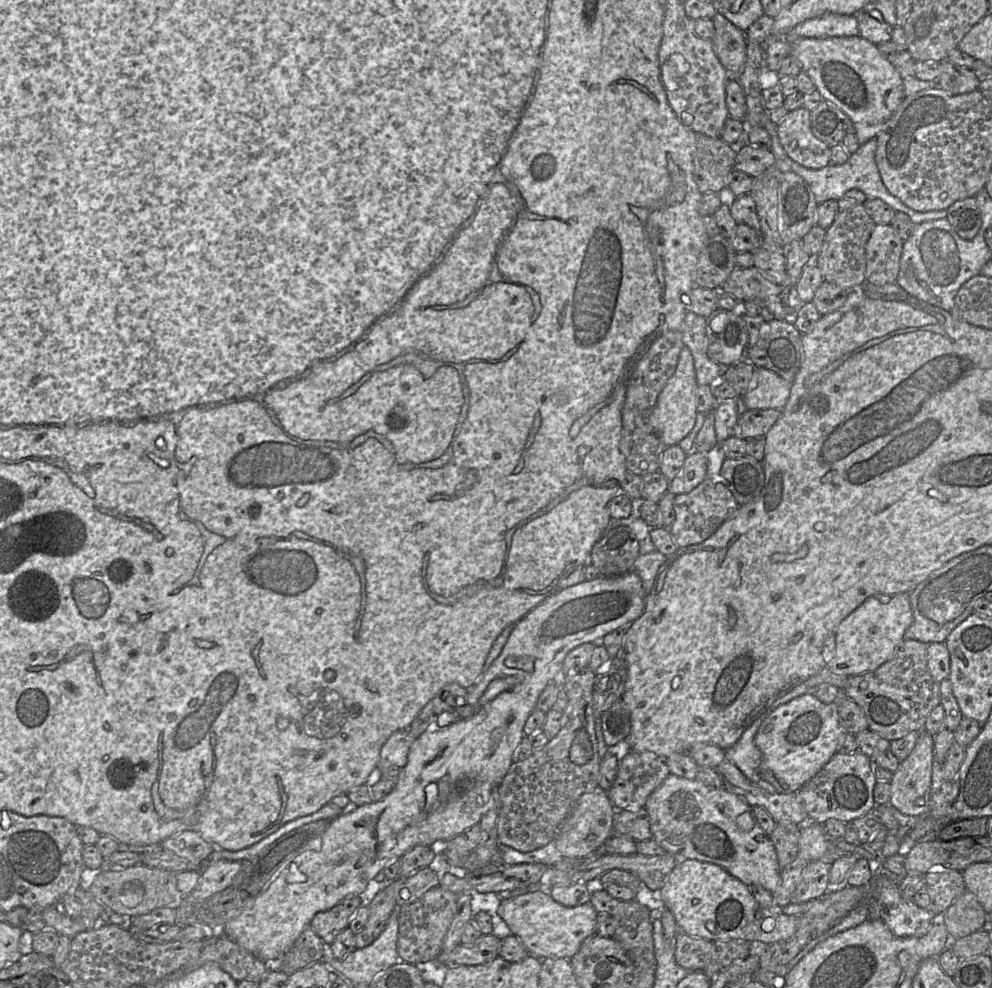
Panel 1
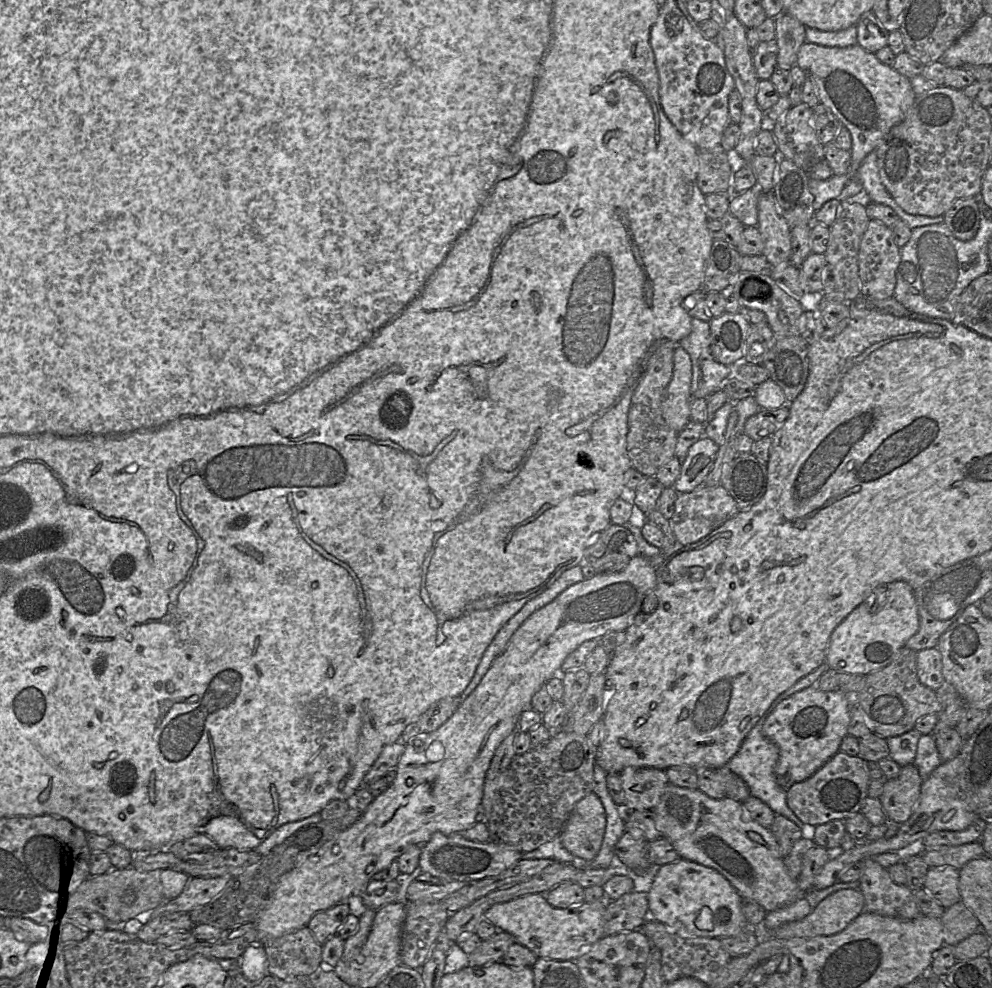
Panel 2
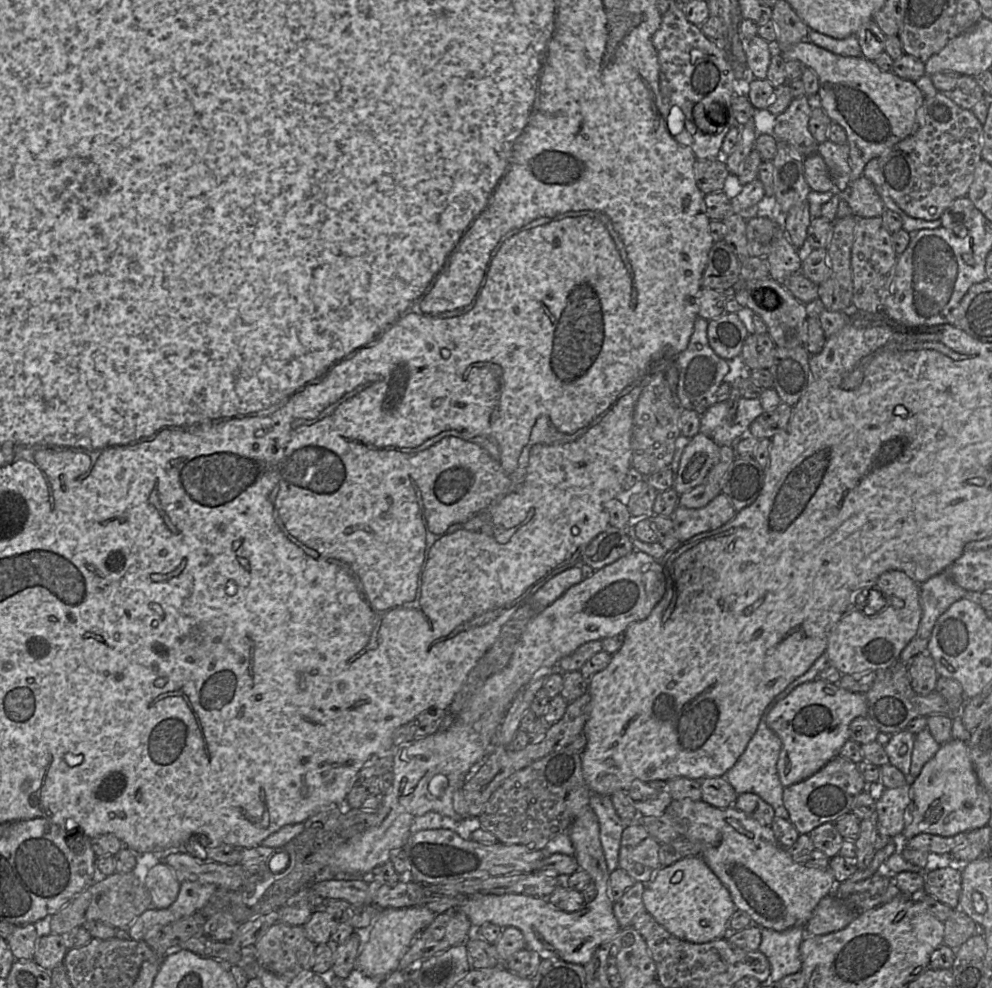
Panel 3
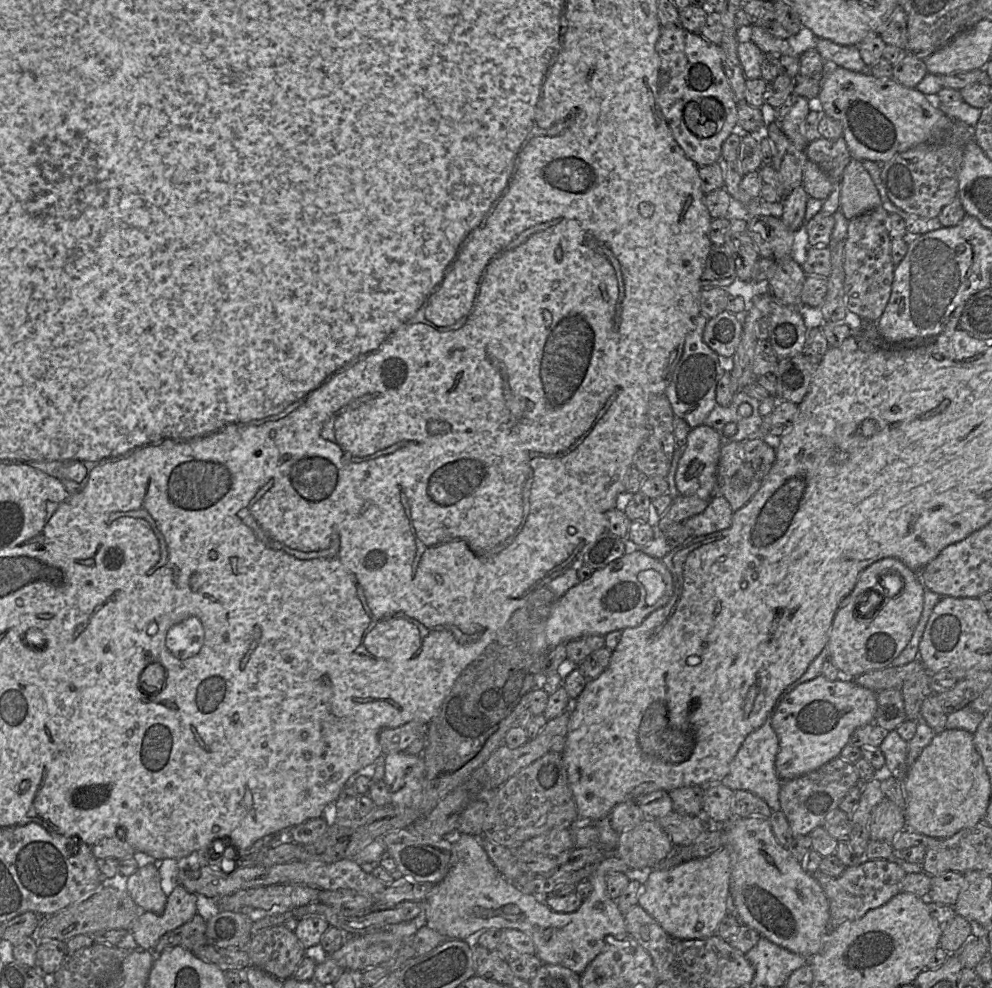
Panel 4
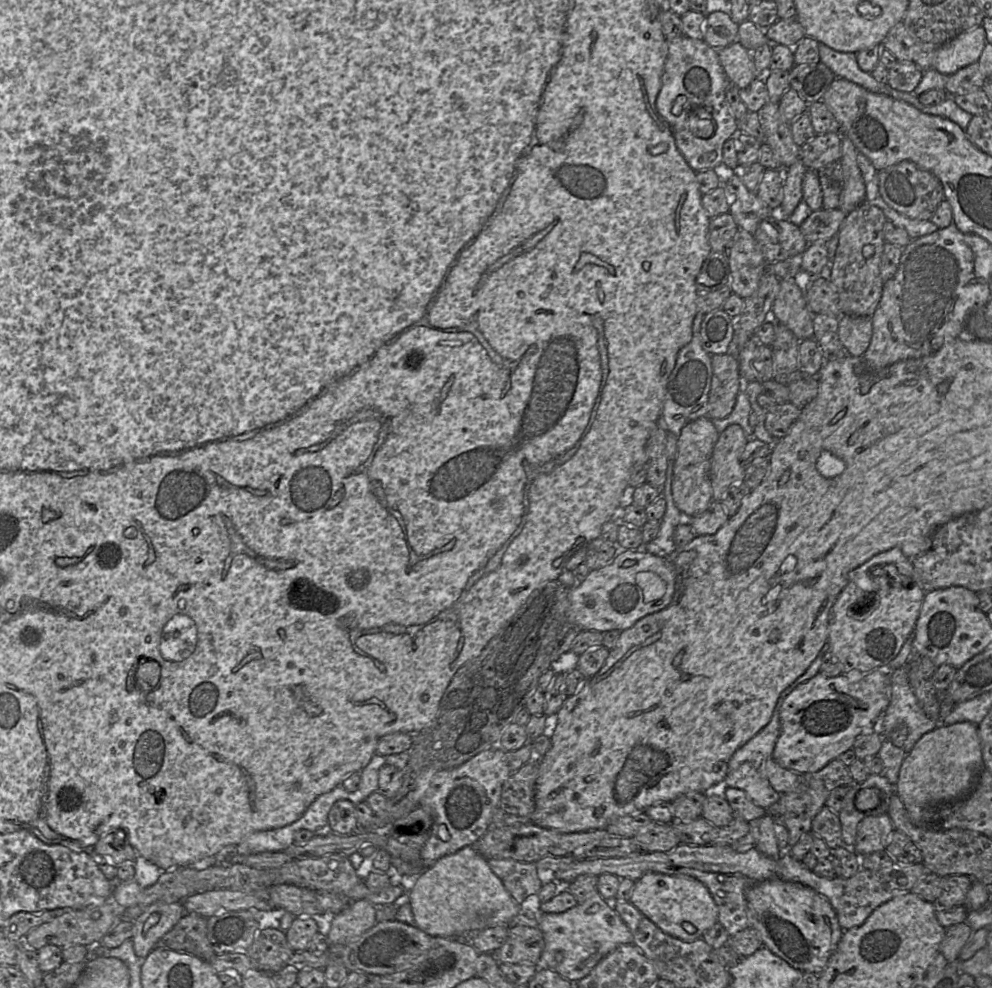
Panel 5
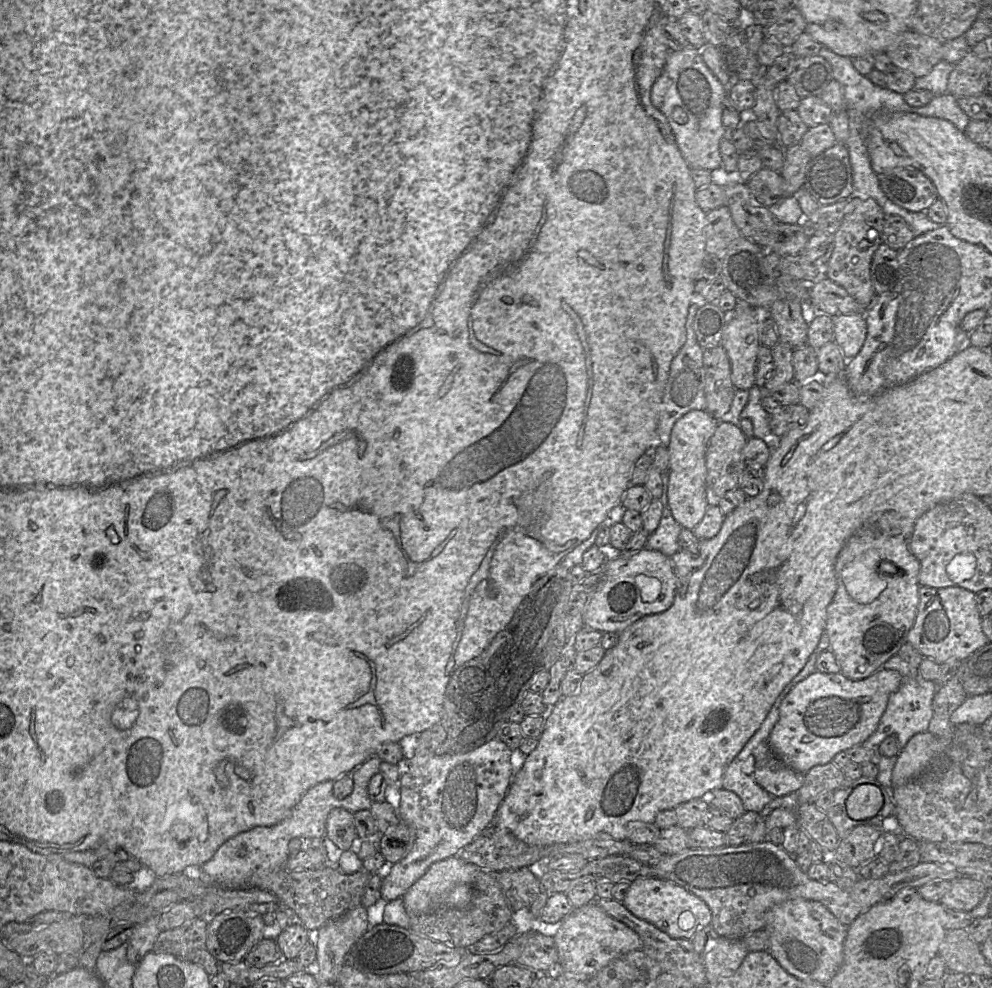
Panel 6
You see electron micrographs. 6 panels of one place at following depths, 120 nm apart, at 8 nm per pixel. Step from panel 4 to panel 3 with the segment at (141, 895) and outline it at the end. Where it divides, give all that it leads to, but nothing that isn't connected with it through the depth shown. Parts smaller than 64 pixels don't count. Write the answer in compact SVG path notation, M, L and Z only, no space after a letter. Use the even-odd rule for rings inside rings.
M163 863L151 867L144 880L151 896L151 907L157 910L169 907L177 898L180 885L171 867Z

